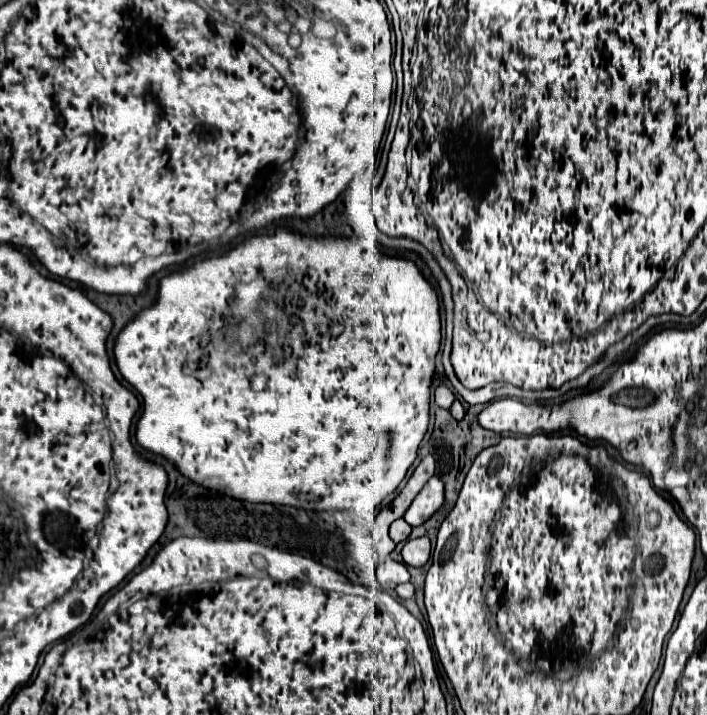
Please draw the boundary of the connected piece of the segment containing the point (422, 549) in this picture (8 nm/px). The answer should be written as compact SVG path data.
M429 537L419 539L407 539L405 547L401 549L401 557L411 567L423 567L431 555L431 543Z

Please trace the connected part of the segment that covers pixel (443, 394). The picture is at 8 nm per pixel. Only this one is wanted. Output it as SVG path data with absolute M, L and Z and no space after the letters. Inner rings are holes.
M439 385L439 387L435 389L435 403L437 403L439 407L449 409L449 407L451 407L451 403L453 403L453 399L455 399L455 395L451 393L451 389L449 389L449 387Z

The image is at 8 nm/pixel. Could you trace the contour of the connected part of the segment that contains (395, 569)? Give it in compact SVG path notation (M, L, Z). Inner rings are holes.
M393 559L381 561L375 569L375 575L377 575L381 589L385 589L385 591L393 591L399 583L409 581L409 571L407 571L405 563L397 563Z

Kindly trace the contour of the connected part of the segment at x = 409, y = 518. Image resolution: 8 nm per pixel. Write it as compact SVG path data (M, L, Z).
M431 477L425 483L425 489L421 489L421 493L417 493L413 503L405 511L403 519L413 527L421 525L441 507L441 503L443 503L443 483L439 477Z

